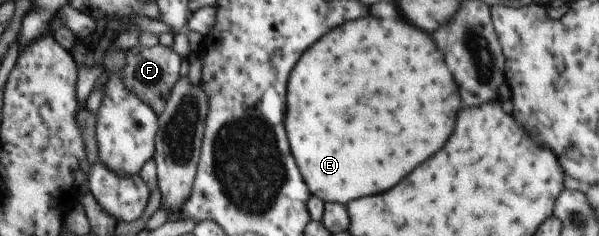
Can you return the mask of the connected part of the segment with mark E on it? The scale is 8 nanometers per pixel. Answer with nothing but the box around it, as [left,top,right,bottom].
[284,16,460,205]

